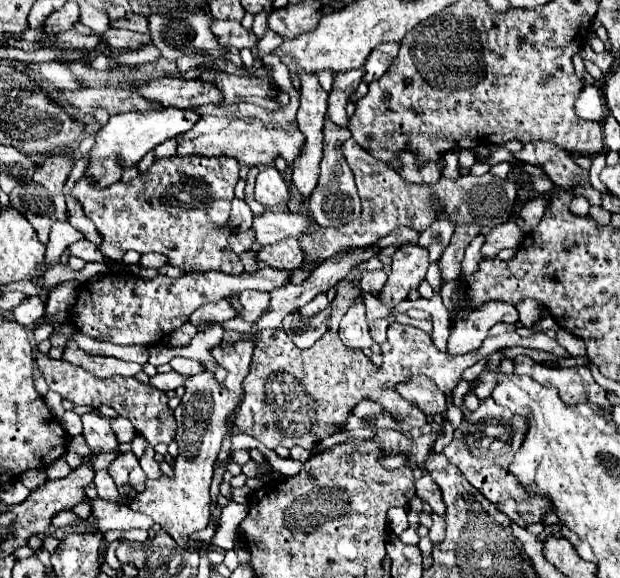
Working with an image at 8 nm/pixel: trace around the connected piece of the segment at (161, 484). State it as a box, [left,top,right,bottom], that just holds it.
[131,342,253,548]

